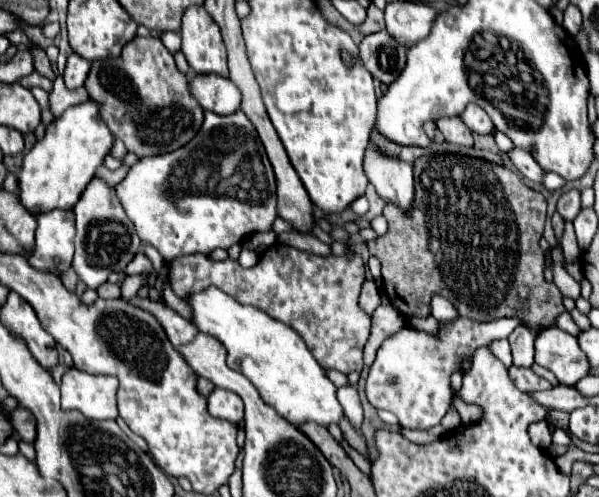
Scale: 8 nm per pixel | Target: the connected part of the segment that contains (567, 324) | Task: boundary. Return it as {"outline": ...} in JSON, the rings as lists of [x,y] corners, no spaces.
{"outline":[[[568,312],[560,314],[560,316],[558,316],[558,320],[556,320],[556,324],[558,324],[564,332],[568,332],[568,334],[574,334],[574,336],[578,336],[578,334],[580,334],[580,328],[574,324],[574,320],[570,318],[570,314],[568,314]]]}

